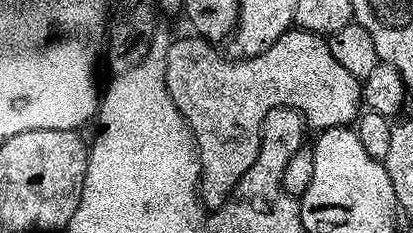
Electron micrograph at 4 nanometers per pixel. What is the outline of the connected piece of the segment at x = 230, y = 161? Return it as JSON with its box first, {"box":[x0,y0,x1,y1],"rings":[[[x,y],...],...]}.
{"box":[165,27,363,211],"rings":[[[292,27],[281,35],[281,39],[277,39],[277,43],[273,43],[265,51],[261,51],[256,57],[244,57],[242,59],[230,59],[226,61],[221,54],[218,53],[216,46],[212,42],[203,40],[202,37],[194,35],[186,35],[187,37],[176,36],[172,40],[167,58],[165,59],[165,87],[169,87],[169,99],[173,99],[173,103],[177,105],[177,111],[181,111],[181,115],[185,119],[185,123],[191,128],[191,134],[195,140],[195,150],[199,153],[199,200],[203,202],[208,210],[214,211],[220,209],[223,204],[231,198],[235,192],[235,185],[241,179],[241,175],[245,175],[245,171],[249,171],[249,167],[253,165],[253,159],[259,150],[259,135],[263,128],[263,120],[270,109],[276,109],[284,105],[290,109],[296,109],[300,117],[303,118],[308,130],[322,131],[332,129],[338,125],[350,126],[352,122],[358,118],[363,105],[363,86],[360,78],[349,75],[349,71],[345,71],[345,67],[341,67],[341,63],[337,63],[337,59],[333,59],[333,55],[329,51],[329,43],[327,37],[318,33],[310,33],[298,27]]]}

